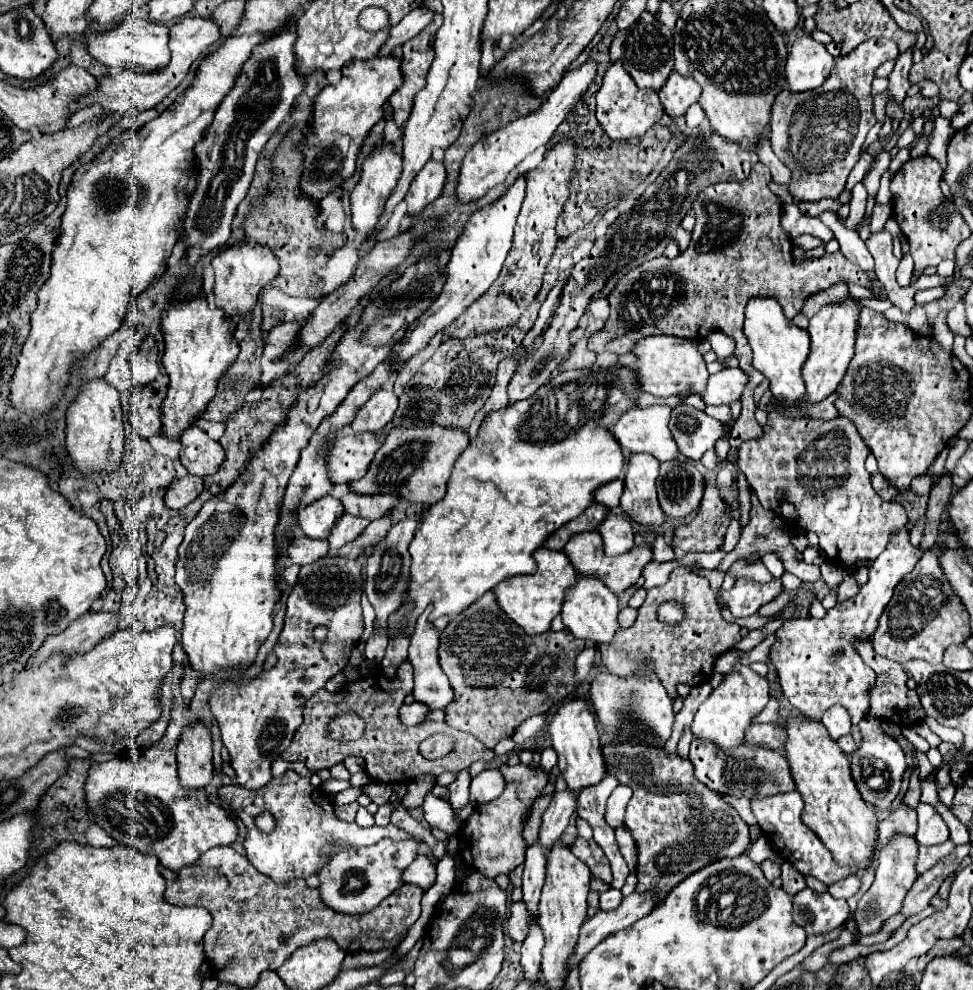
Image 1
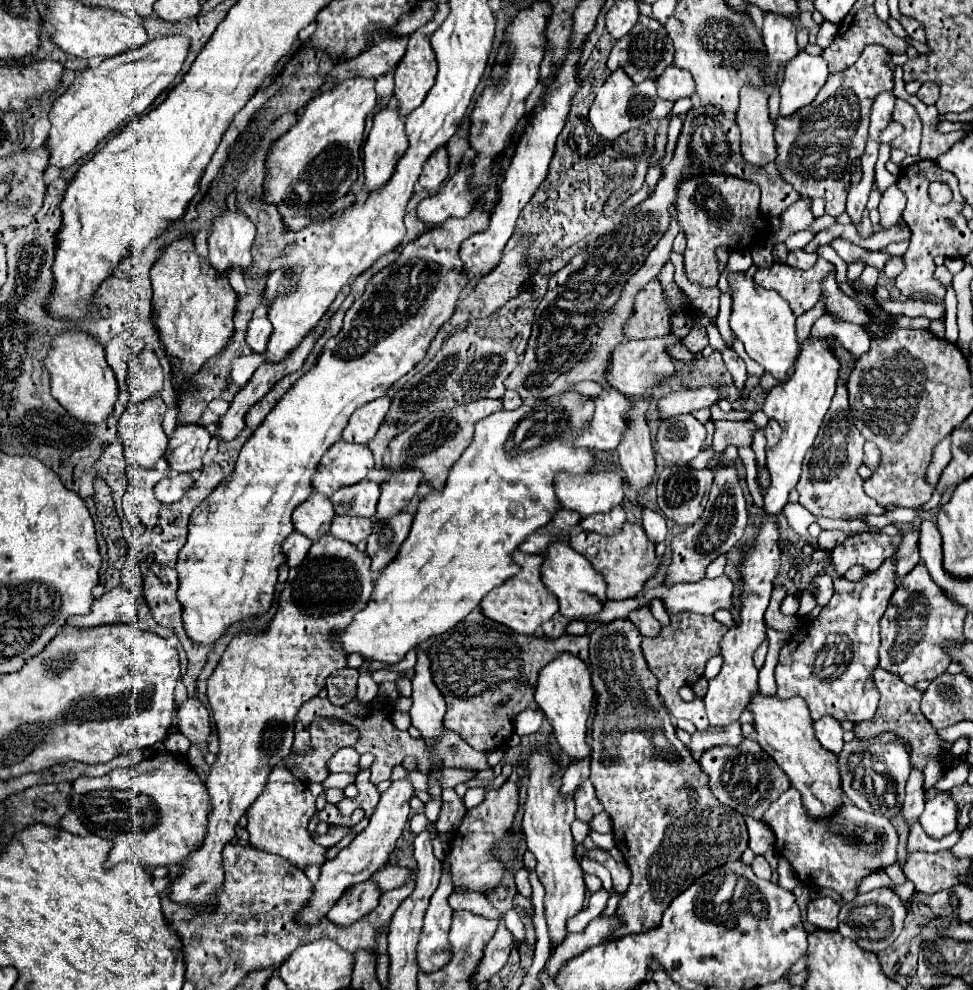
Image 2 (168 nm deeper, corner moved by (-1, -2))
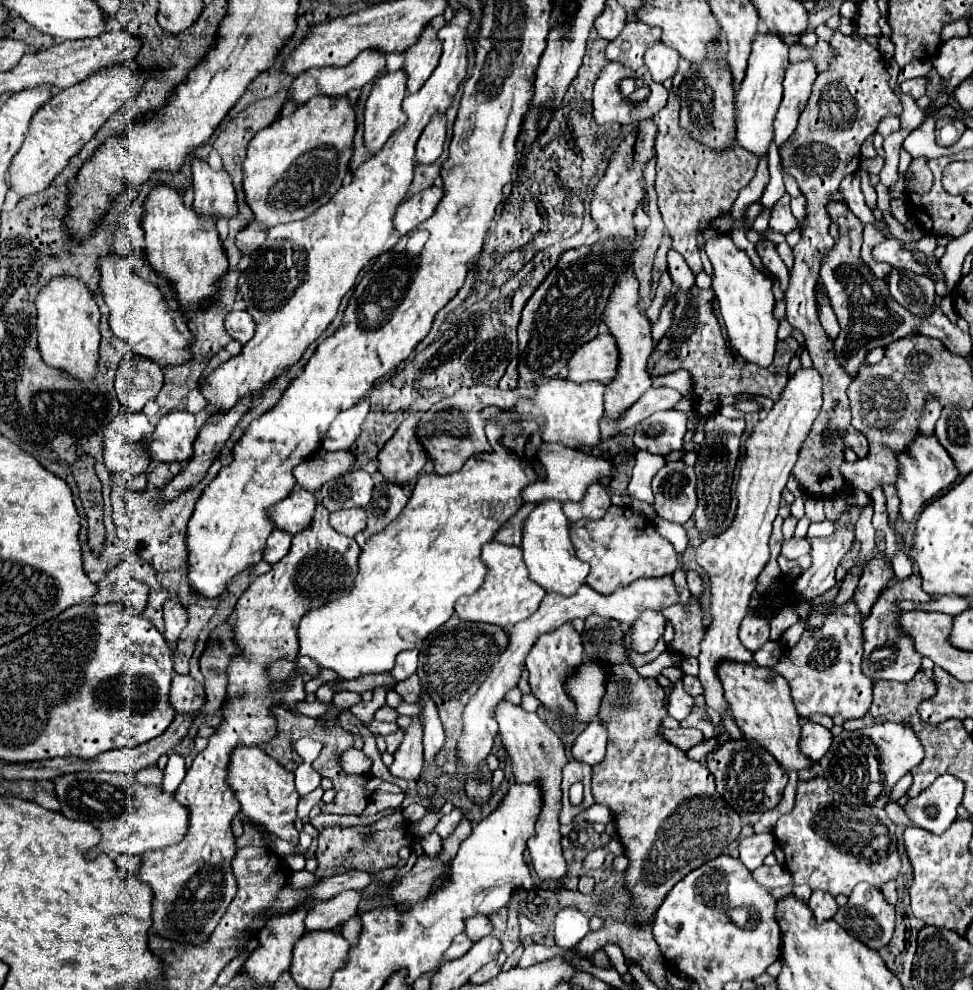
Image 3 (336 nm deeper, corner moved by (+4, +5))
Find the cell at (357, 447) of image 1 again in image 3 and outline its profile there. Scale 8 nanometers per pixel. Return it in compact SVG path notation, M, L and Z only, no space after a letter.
M318 449L308 461L302 461L294 469L294 477L300 487L316 493L326 481L340 477L354 467L356 457L352 451L324 451Z

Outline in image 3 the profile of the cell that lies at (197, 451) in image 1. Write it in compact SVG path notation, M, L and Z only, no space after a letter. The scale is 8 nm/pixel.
M172 411L158 421L154 433L148 437L148 453L160 463L188 461L196 435L194 415L188 411Z

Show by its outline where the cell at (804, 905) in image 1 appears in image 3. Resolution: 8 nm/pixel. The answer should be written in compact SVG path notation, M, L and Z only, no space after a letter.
M814 891L812 897L810 897L810 901L808 901L808 907L812 909L816 921L822 921L822 923L828 921L828 919L832 919L834 913L838 911L838 905L836 905L834 897L828 895L828 893L824 893L824 891Z

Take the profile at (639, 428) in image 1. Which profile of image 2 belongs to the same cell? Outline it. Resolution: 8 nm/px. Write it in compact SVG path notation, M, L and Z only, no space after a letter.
M605 388L605 392L591 398L595 404L593 418L585 430L575 440L575 448L587 448L593 452L613 452L621 442L625 430L625 408L629 408L629 400L613 390Z

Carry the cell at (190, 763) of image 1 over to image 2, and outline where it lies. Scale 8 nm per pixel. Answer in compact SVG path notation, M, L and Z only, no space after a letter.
M187 698L177 706L177 726L193 744L205 742L211 734L209 710L199 698Z

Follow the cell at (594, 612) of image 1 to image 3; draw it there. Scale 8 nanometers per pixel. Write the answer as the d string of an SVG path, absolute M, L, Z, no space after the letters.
M560 501L538 503L538 507L532 511L532 517L528 517L524 523L522 551L524 551L524 561L528 565L532 581L540 583L544 591L570 597L572 593L576 593L576 589L580 589L580 585L586 583L590 569L574 553L574 545L570 543L570 537L568 537L568 519L562 513Z

